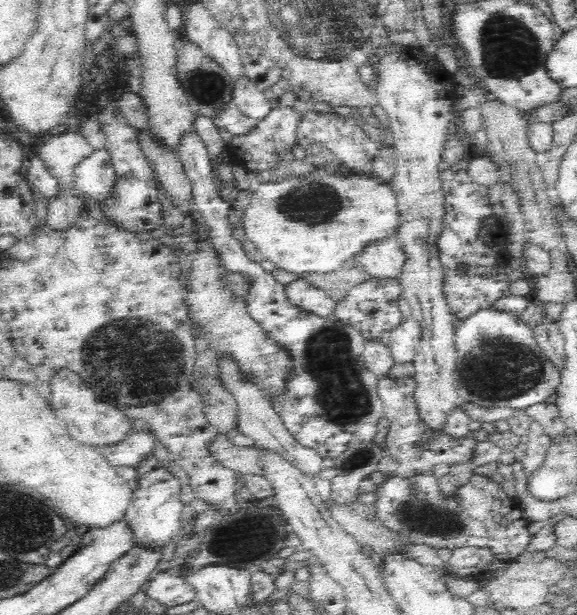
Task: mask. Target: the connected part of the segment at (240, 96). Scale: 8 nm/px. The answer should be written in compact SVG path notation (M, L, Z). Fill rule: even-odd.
M250 78L235 84L232 103L246 117L262 121L273 109L270 100Z

